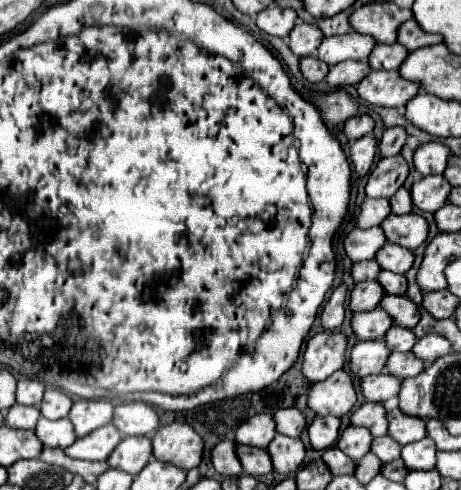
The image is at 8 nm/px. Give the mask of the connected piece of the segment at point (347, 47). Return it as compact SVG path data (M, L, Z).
M349 32L343 36L323 38L321 46L317 48L317 58L329 66L343 60L367 60L367 58L345 58L345 56L369 56L373 46L375 40L371 40L371 36Z

